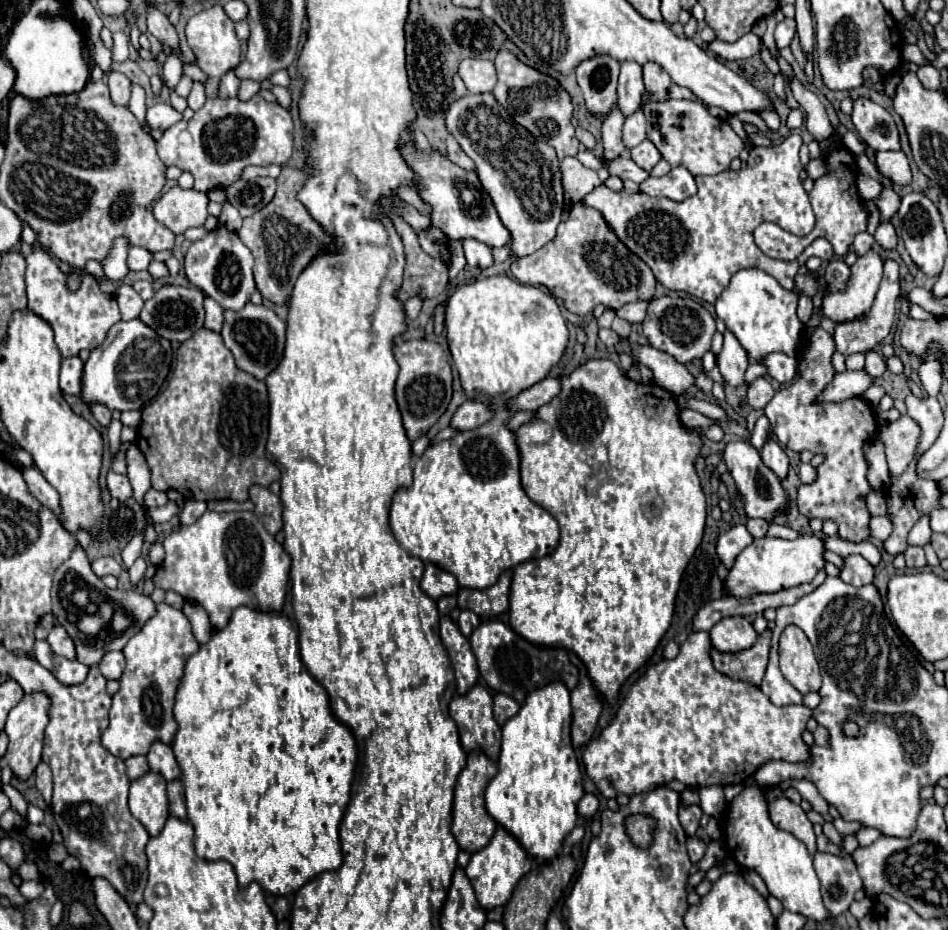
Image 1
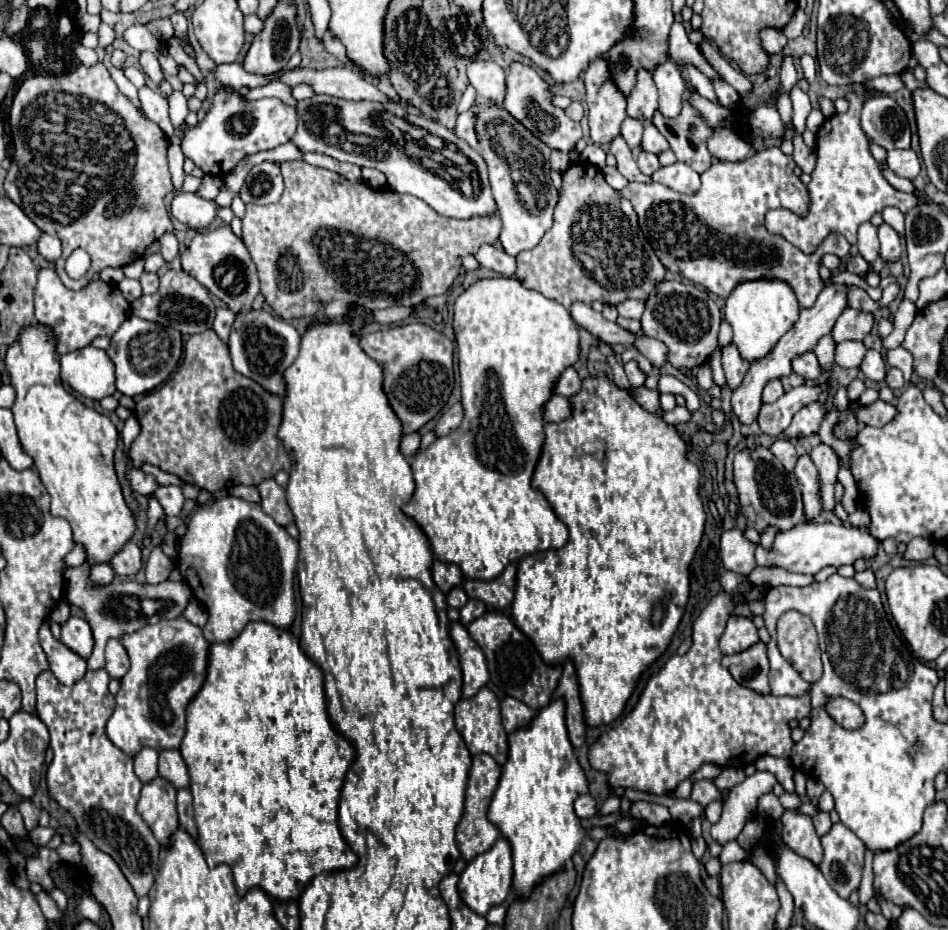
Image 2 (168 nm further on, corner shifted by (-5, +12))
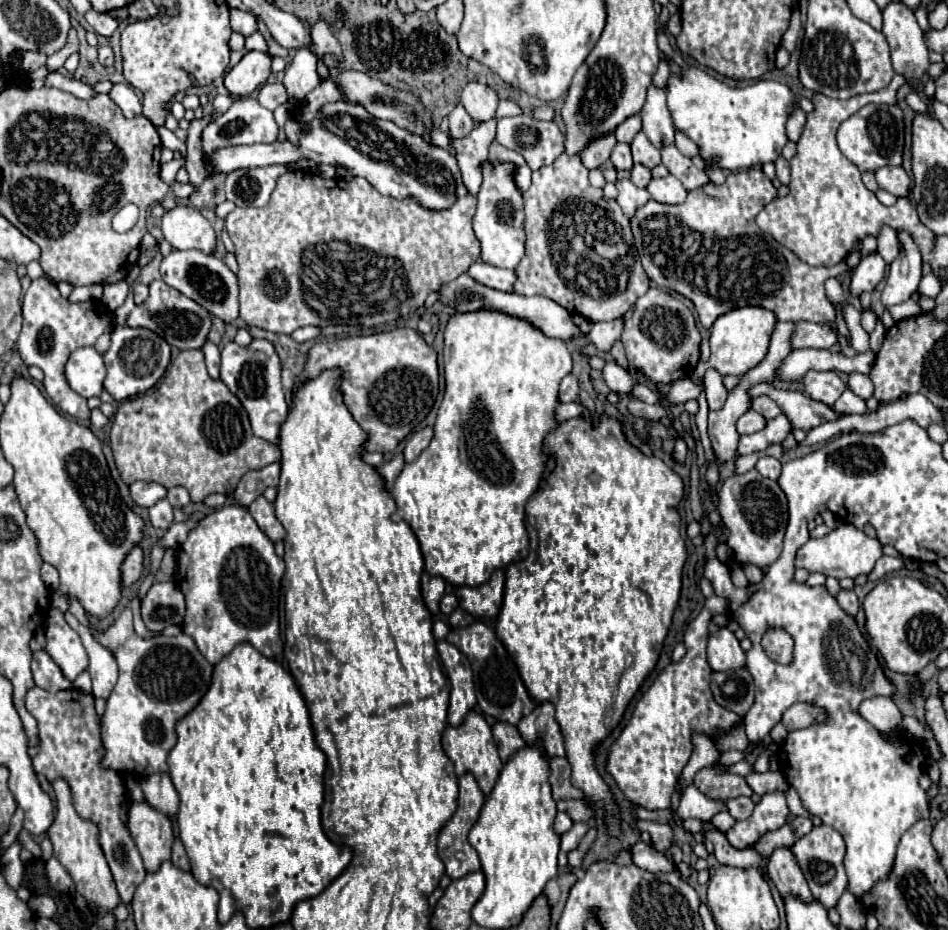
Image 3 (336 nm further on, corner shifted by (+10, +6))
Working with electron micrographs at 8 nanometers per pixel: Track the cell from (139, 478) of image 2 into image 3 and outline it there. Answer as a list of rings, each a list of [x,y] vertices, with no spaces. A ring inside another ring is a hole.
[[[135,481],[129,485],[129,493],[131,499],[141,505],[141,507],[151,507],[153,503],[157,503],[159,499],[165,497],[167,489],[159,483],[147,483],[147,481]]]

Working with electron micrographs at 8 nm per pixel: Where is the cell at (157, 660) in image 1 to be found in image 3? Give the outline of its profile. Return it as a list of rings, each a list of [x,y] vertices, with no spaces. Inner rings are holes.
[[[75,597],[69,599],[69,611],[79,619],[81,625],[91,629],[93,637],[115,655],[119,665],[119,681],[107,699],[101,719],[101,741],[105,747],[103,767],[115,771],[133,771],[135,777],[167,771],[167,755],[177,743],[175,723],[205,695],[213,665],[205,661],[195,647],[195,641],[185,633],[175,637],[139,637],[133,629],[129,609],[123,611],[121,617],[107,629],[95,631],[81,603]]]

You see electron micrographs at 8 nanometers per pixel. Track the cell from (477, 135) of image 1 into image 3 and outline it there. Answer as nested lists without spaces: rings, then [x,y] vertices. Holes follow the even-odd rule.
[[[511,161],[501,163],[483,163],[483,183],[477,193],[477,213],[473,219],[475,235],[481,243],[481,259],[485,263],[513,269],[525,253],[525,199],[523,191],[515,183],[517,165]]]

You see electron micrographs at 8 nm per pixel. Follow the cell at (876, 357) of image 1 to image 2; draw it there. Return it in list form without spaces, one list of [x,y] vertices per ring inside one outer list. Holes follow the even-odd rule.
[[[870,349],[870,351],[866,353],[860,369],[862,369],[862,373],[866,375],[866,379],[870,379],[870,381],[874,381],[874,383],[882,383],[884,377],[886,377],[884,357],[882,357],[878,351],[874,351],[874,349]]]

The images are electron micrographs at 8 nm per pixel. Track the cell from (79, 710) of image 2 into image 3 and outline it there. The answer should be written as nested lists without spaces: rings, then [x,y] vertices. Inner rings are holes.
[[[33,687],[25,695],[25,707],[37,719],[41,737],[39,753],[33,759],[33,769],[39,775],[45,775],[49,783],[53,783],[55,779],[65,779],[69,783],[73,807],[77,809],[79,817],[85,821],[93,821],[99,827],[99,845],[113,873],[121,901],[125,905],[131,903],[133,893],[137,885],[143,883],[147,871],[143,867],[143,859],[137,851],[137,845],[127,825],[123,823],[125,817],[123,805],[129,799],[125,781],[117,771],[101,765],[105,749],[99,737],[101,725],[93,707],[93,695],[79,689],[49,693],[41,687]]]

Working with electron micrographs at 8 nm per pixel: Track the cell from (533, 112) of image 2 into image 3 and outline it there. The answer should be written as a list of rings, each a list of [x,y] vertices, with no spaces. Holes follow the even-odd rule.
[[[535,117],[499,119],[495,141],[521,153],[533,171],[551,165],[565,151],[561,129],[553,121],[537,121]]]

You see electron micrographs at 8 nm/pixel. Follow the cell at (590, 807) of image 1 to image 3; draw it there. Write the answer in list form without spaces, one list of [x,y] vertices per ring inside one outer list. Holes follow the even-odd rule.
[[[557,813],[557,819],[555,819],[555,823],[553,823],[555,833],[563,835],[565,831],[569,831],[569,829],[571,829],[571,825],[573,825],[573,821],[571,821],[571,817],[569,817],[567,813]]]

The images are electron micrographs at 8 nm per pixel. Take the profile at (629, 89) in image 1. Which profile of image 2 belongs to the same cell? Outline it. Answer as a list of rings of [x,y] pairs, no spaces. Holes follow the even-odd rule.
[[[640,71],[632,95],[628,95],[628,117],[640,121],[652,121],[658,109],[658,91],[648,71]]]

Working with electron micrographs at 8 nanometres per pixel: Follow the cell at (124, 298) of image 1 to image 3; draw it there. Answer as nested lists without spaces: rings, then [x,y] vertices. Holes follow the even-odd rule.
[[[117,281],[113,285],[105,285],[105,293],[103,293],[103,305],[109,309],[109,311],[115,311],[117,307],[123,305],[125,297],[127,297],[127,283],[125,281]]]

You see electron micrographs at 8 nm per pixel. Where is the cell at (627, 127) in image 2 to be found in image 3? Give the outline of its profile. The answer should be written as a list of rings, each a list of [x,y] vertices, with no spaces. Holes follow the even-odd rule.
[[[617,143],[615,149],[613,149],[613,153],[611,153],[611,163],[615,165],[617,171],[629,171],[629,169],[633,167],[629,145],[625,145],[625,143]]]

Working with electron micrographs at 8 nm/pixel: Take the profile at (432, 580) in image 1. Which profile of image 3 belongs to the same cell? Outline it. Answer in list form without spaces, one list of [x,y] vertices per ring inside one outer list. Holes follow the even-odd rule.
[[[423,573],[423,577],[421,577],[421,593],[423,593],[427,609],[431,613],[437,613],[439,611],[439,601],[441,601],[441,597],[445,593],[443,577],[431,577],[431,575]]]

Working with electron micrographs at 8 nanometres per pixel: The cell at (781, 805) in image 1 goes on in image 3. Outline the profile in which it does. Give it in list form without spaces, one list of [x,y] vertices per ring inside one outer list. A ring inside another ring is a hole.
[[[777,847],[769,859],[767,871],[781,897],[797,895],[805,903],[813,901],[811,889],[801,873],[801,867],[797,865],[797,857],[793,857],[791,847]]]

